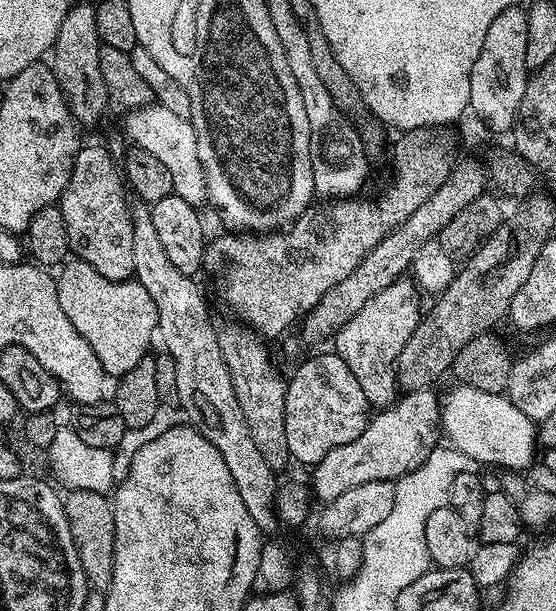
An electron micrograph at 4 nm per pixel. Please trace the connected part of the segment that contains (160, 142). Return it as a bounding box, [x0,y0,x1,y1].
[125,104,207,207]

